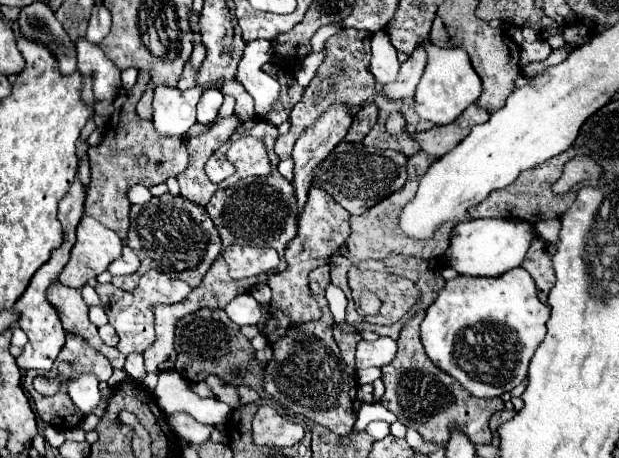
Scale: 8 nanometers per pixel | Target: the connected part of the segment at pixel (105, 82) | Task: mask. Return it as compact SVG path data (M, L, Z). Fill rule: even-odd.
M80 39L78 49L78 69L84 75L90 75L94 81L96 101L112 101L120 91L120 71L110 63L110 59L100 51L100 47Z

